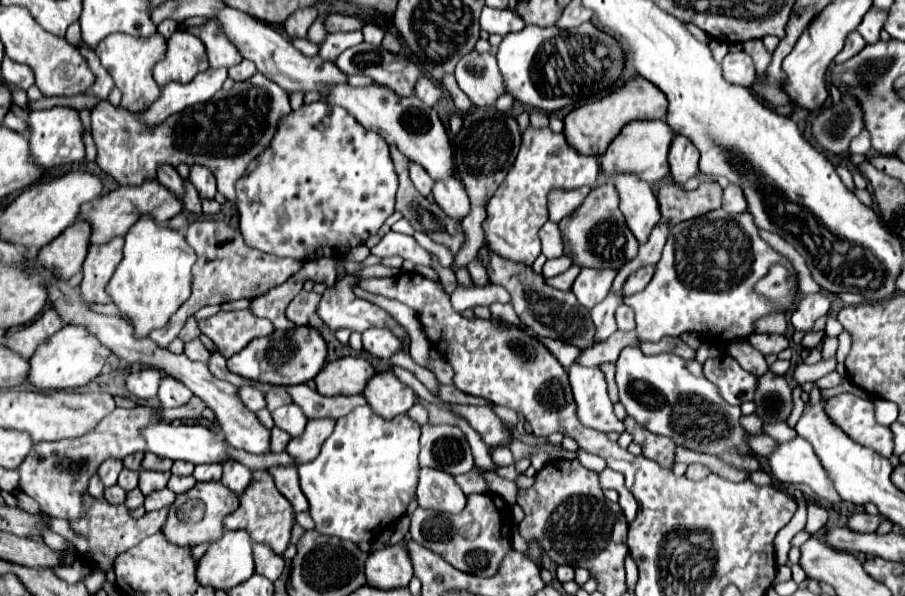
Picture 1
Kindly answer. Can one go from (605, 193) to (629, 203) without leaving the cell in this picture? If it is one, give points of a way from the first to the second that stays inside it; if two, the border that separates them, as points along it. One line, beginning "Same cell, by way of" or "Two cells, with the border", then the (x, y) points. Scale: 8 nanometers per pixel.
Two cells, with the border (609, 179), (613, 181), (618, 191), (620, 212), (624, 215), (627, 227), (630, 228), (639, 245)

